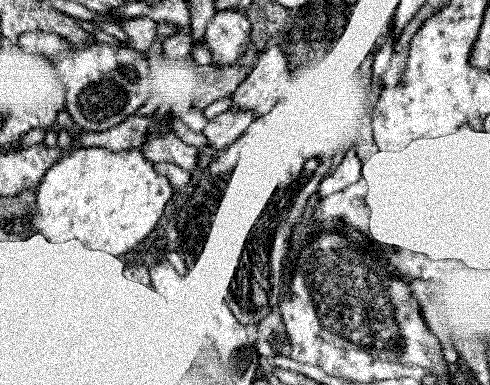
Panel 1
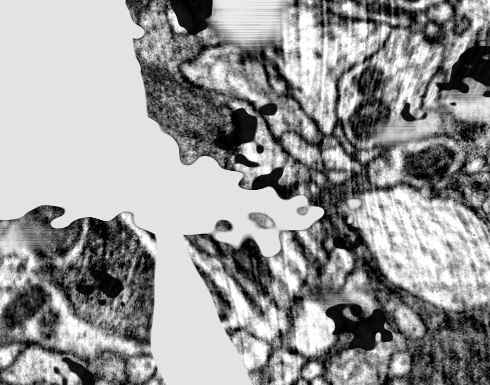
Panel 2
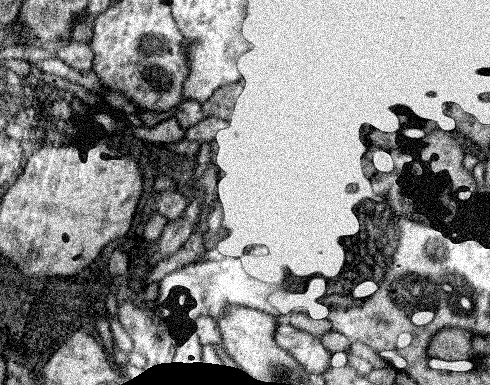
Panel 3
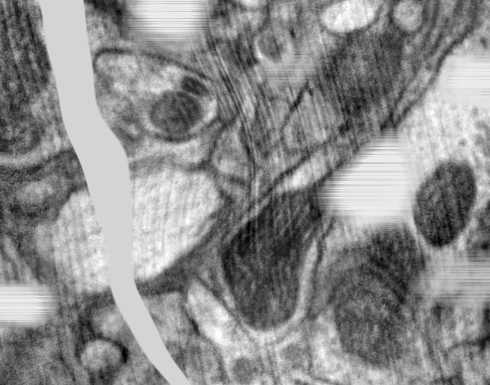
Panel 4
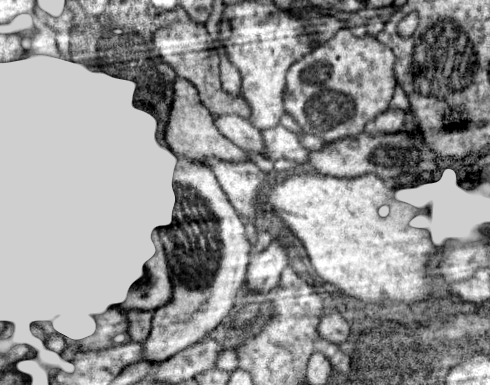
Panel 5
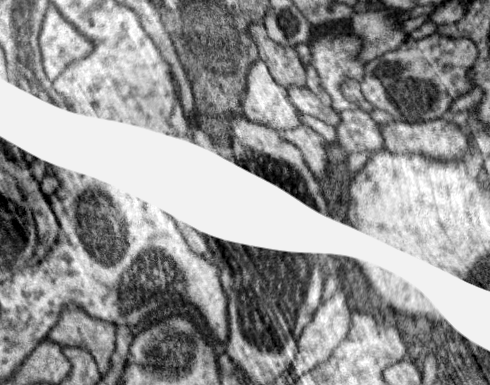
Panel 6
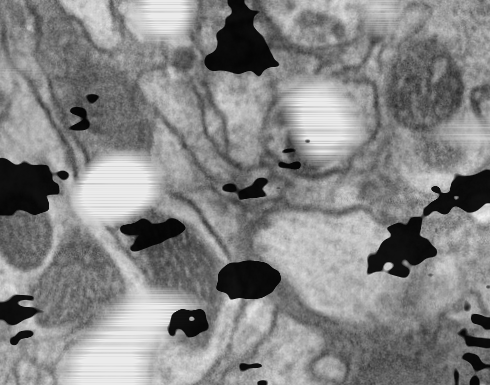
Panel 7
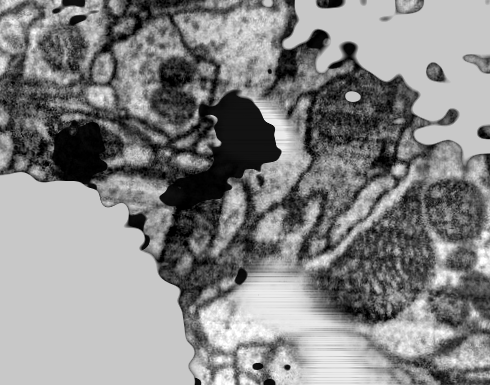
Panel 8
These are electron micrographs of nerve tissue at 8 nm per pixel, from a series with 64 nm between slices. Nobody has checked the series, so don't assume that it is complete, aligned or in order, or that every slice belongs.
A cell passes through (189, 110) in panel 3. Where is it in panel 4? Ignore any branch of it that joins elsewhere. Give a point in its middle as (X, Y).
(229, 154)

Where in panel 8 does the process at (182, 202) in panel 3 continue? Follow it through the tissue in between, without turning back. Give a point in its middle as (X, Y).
(197, 238)

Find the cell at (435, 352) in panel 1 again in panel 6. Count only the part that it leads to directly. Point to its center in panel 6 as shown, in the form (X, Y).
(172, 365)

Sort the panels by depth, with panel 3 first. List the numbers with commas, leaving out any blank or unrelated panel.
3, 8, 2, 5, 7, 6, 4, 1

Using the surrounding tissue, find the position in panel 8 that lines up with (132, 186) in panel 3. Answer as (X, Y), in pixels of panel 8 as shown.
(156, 215)

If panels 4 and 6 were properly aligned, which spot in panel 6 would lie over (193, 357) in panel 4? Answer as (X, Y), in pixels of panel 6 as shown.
(332, 384)

